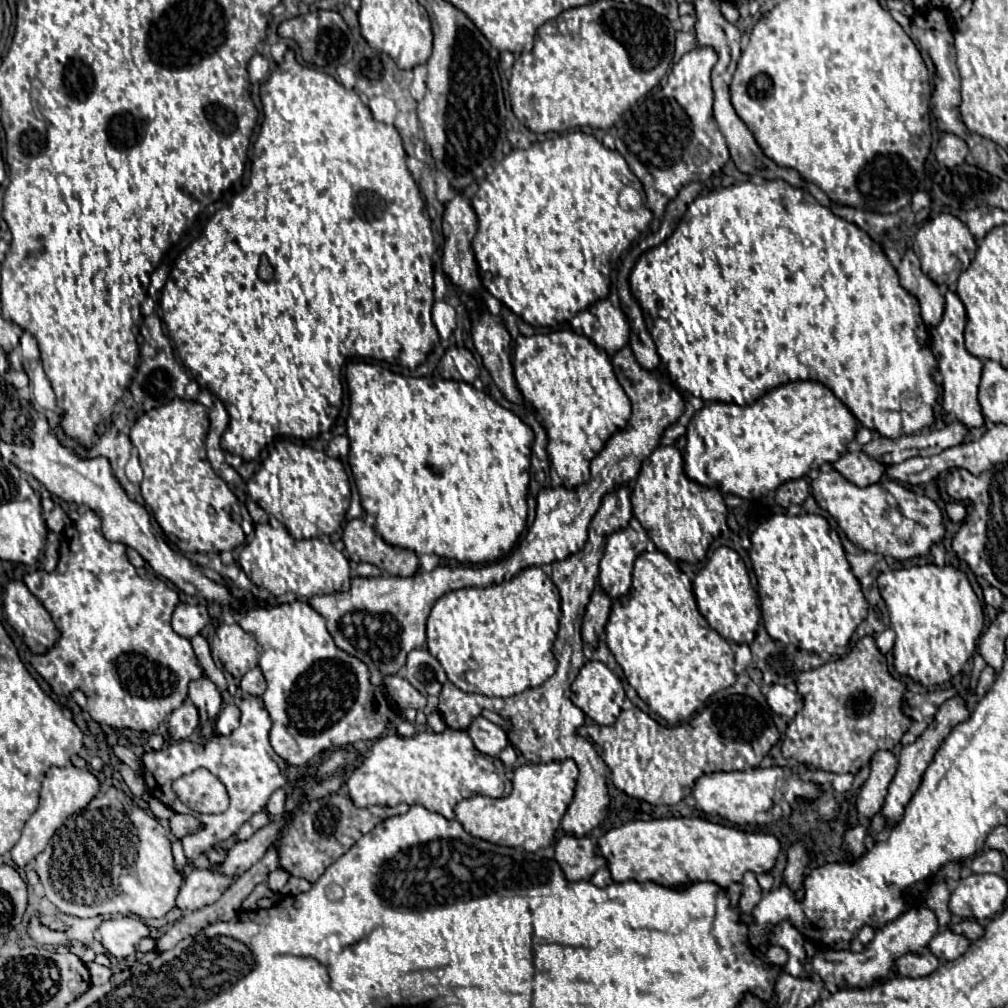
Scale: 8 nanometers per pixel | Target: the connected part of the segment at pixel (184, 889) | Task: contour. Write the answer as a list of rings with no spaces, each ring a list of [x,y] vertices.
[[[193,868],[185,878],[177,896],[177,906],[183,910],[199,910],[211,902],[217,902],[223,892],[235,882],[235,876],[227,876],[209,868]]]

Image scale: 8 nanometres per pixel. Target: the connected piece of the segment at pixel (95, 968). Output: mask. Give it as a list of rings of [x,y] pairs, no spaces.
[[[90,962],[86,966],[90,973],[90,980],[93,985],[103,985],[103,982],[109,980],[109,976],[111,976],[111,970],[109,970],[109,968],[95,964],[95,962]]]

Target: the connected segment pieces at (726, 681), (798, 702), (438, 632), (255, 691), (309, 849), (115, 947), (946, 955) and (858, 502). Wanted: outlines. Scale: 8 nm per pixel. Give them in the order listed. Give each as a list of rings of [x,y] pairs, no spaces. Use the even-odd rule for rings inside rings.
[[[663,552],[637,556],[631,590],[613,600],[605,626],[607,646],[639,698],[669,724],[693,716],[715,692],[735,684],[735,656],[729,642],[697,610],[691,580]]]
[[[773,684],[771,690],[765,694],[767,702],[771,706],[773,712],[787,716],[787,718],[795,718],[795,714],[803,708],[803,698],[799,692],[793,692],[781,684]]]
[[[529,566],[507,582],[441,596],[427,620],[427,648],[463,692],[511,696],[543,684],[555,672],[551,646],[557,626],[559,590],[539,566]]]
[[[255,666],[251,668],[243,678],[241,678],[241,690],[253,696],[261,696],[265,692],[265,678],[261,674],[261,668]]]
[[[333,794],[319,802],[311,802],[307,810],[303,810],[301,816],[297,816],[287,832],[281,836],[279,842],[279,864],[289,874],[309,880],[311,884],[319,880],[319,876],[335,862],[339,856],[343,856],[363,834],[371,832],[379,822],[383,822],[389,816],[405,814],[409,810],[407,804],[399,804],[397,808],[383,808],[383,806],[371,806],[371,808],[357,808],[351,802],[349,796]]]
[[[129,916],[105,920],[97,932],[101,938],[101,946],[109,952],[109,956],[117,960],[135,954],[139,940],[149,936],[149,928],[141,920]]]
[[[951,930],[945,932],[937,932],[931,942],[929,942],[929,950],[941,960],[955,960],[959,956],[963,956],[969,948],[969,940],[965,936],[957,936]]]
[[[829,470],[829,472],[821,472],[813,482],[811,482],[811,490],[813,490],[813,498],[815,502],[827,510],[839,524],[839,528],[847,534],[847,538],[859,548],[873,552],[873,554],[883,554],[883,556],[893,556],[895,560],[907,560],[907,558],[915,558],[921,556],[929,550],[929,546],[933,542],[939,542],[945,534],[945,528],[941,524],[941,514],[935,510],[935,506],[931,506],[929,512],[929,526],[923,524],[915,524],[913,536],[907,544],[901,544],[899,538],[895,536],[895,528],[903,522],[903,514],[899,510],[899,506],[891,506],[887,502],[887,490],[883,488],[883,484],[875,484],[875,486],[867,486],[867,488],[859,488],[855,484],[851,484],[849,480],[845,480],[837,470]]]

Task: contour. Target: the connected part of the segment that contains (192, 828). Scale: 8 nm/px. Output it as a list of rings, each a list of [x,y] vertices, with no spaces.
[[[173,814],[169,824],[171,824],[171,832],[177,838],[183,838],[187,834],[195,834],[197,830],[203,828],[203,824],[195,816],[189,816],[189,814]]]

